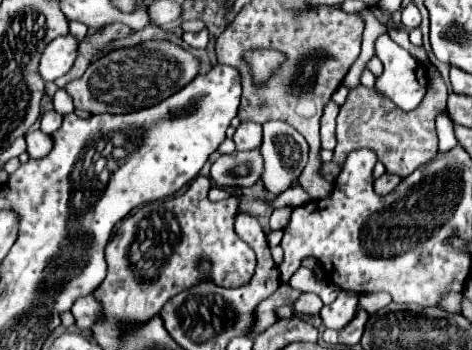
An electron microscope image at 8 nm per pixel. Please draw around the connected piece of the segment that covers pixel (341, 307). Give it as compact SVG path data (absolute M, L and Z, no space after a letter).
M341 291L339 297L331 303L331 305L325 305L321 309L321 319L323 319L323 325L329 327L329 329L343 329L357 313L357 293L347 293L347 291Z

